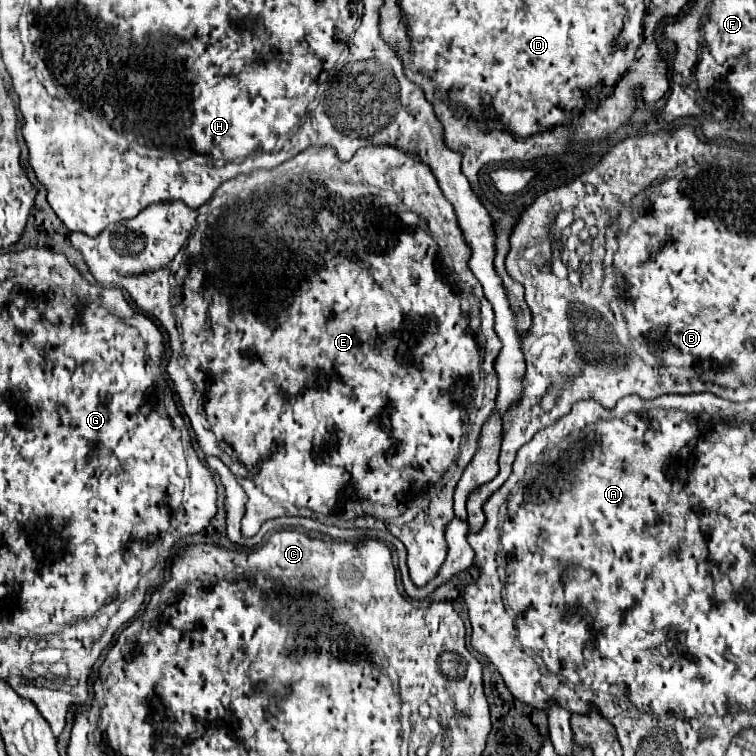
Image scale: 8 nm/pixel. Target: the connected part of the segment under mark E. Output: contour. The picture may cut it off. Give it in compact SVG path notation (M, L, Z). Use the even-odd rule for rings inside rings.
M366 146L366 148L362 148L362 150L358 150L358 152L356 152L356 154L354 154L354 158L352 158L352 160L350 160L350 162L348 162L348 164L344 164L344 170L346 170L346 176L350 176L350 178L360 178L360 180L362 180L362 182L346 182L346 180L344 180L344 178L342 178L342 176L338 176L338 170L336 170L336 168L334 168L334 170L332 170L332 150L330 150L330 148L308 148L308 150L306 150L306 152L304 152L304 154L298 154L298 156L296 156L296 158L292 158L292 160L288 160L288 162L284 162L284 164L280 164L280 166L278 166L278 168L274 168L274 170L262 170L262 196L238 196L238 178L234 178L234 180L228 180L228 182L226 182L226 192L218 192L218 190L216 190L216 192L214 192L214 196L212 196L212 200L210 200L210 202L206 202L206 204L204 204L204 206L202 206L202 208L200 208L200 210L192 210L192 208L188 208L188 206L186 206L186 204L182 204L182 202L166 202L166 204L152 204L152 206L150 206L150 208L144 208L144 210L142 210L142 212L140 212L140 214L138 214L138 216L136 216L136 218L132 218L132 220L124 220L124 222L122 222L122 224L110 224L110 226L108 226L108 228L106 228L106 230L102 230L102 232L100 232L100 234L98 234L98 236L96 236L96 238L90 238L90 236L86 236L86 234L82 234L82 232L72 232L72 236L70 236L70 240L72 240L72 246L74 246L74 248L78 248L78 250L80 250L80 252L82 252L82 254L84 254L84 260L86 260L86 264L88 264L88 268L90 268L90 272L92 272L92 276L94 276L94 278L96 278L96 285L92 285L92 286L102 286L102 288L116 288L116 290L120 290L120 292L122 292L122 296L124 296L124 298L126 298L126 302L128 302L128 304L130 304L130 306L132 306L132 308L134 308L134 310L138 310L138 309L137 309L137 308L135 308L135 307L134 307L134 306L138 306L138 308L142 308L142 310L144 310L144 312L148 312L148 314L152 314L152 316L156 316L156 318L158 318L158 320L160 320L160 324L162 324L162 326L164 326L164 328L166 328L166 332L168 332L168 334L170 334L170 348L172 348L172 356L170 356L170 364L168 364L168 376L170 376L170 378L172 378L172 382L174 382L174 388L176 388L176 392L178 392L178 396L180 396L180 402L182 402L182 406L184 406L184 410L186 410L186 414L188 414L188 418L190 418L190 426L192 426L192 428L194 428L194 432L196 432L196 436L198 436L198 444L200 444L200 442L202 442L202 444L200 444L200 448L202 448L202 450L204 450L204 444L206 444L206 442L204 442L204 434L206 434L206 432L204 432L204 426L208 426L208 424L210 424L210 430L212 430L212 432L214 432L214 434L212 434L212 438L216 438L216 456L218 456L218 457L220 457L220 456L222 456L222 452L224 452L224 453L225 453L225 454L226 454L226 456L222 456L222 461L223 461L223 462L224 462L224 463L225 463L225 464L226 464L226 465L227 465L227 466L228 466L228 467L229 467L229 468L230 468L230 470L231 470L231 471L232 471L232 473L233 473L233 474L234 474L234 475L235 475L235 477L236 477L236 480L238 480L238 482L240 482L240 486L242 486L242 488L244 488L244 492L246 492L246 496L248 496L248 504L246 504L246 514L244 514L244 518L242 518L242 534L244 534L244 536L246 536L246 538L250 538L250 536L254 536L254 534L256 534L256 532L258 532L258 530L260 530L260 526L262 526L262 522L266 522L266 520L268 520L268 518L278 518L278 516L286 516L286 512L290 512L290 514L298 514L298 512L296 512L296 508L308 508L308 510L312 510L312 512L314 512L314 514L316 514L316 516L322 516L322 522L324 522L324 524L334 524L334 520L338 520L338 526L340 526L340 528L358 528L358 526L360 526L360 528L380 528L380 530L384 530L384 528L386 528L386 530L388 530L388 532L392 532L392 534L394 534L394 536L396 536L396 538L398 538L398 540L402 540L402 544L404 544L404 546L406 546L406 550L408 550L408 568L410 568L410 578L412 578L412 582L414 582L414 584L416 584L416 586L418 586L418 588L422 588L422 586L426 586L426 582L428 582L428 580L432 580L432 578L434 578L434 576L436 576L436 572L438 572L438 568L440 568L440 566L442 566L442 562L444 562L444 560L446 560L446 540L444 540L444 528L446 528L446 524L448 524L448 522L450 522L450 520L452 520L452 518L454 518L454 512L452 512L452 494L454 494L454 488L456 488L456 482L458 482L458 478L460 478L460 474L462 474L462 472L464 472L464 468L466 468L466 466L468 466L468 464L470 464L470 460L472 460L472 456L474 456L474 454L475 454L475 453L476 453L476 450L478 450L478 440L476 440L476 442L474 442L474 446L472 446L472 448L474 448L474 450L472 450L472 452L470 452L470 448L466 448L466 452L462 452L462 456L460 456L460 458L458 458L458 454L460 454L460 444L462 444L462 438L464 438L464 436L466 436L466 424L468 424L468 406L470 406L470 404L472 404L472 400L474 400L474 396L476 396L476 384L478 384L478 380L480 380L480 348L478 348L478 340L476 340L476 332L478 332L478 326L480 326L480 320L478 320L478 316L472 316L472 312L470 312L470 308L468 308L468 306L466 306L466 304L464 304L464 298L462 298L462 294L460 294L460 292L458 292L458 290L456 290L456 288L454 288L454 286L450 286L450 284L448 284L448 282L446 282L446 280L442 280L442 278L440 278L440 276L438 276L438 274L436 274L436 268L434 268L434 264L436 264L436 252L438 252L438 246L436 246L436 242L434 242L434 240L432 240L432 236L430 236L430 234L428 234L428 232L426 232L426 230L422 230L422 228L420 228L420 218L424 218L424 220L426 220L426 224L428 224L428 228L430 228L430 232L432 232L432 234L440 234L440 236L444 236L444 240L446 240L446 244L448 244L448 252L450 252L450 256L452 256L452 260L454 260L454 270L456 270L456 272L458 272L458 276L460 276L460 280L462 280L462 282L464 282L464 288L466 288L466 290L468 290L468 292L472 292L472 294L474 294L474 296L476 296L476 298L478 298L478 300L480 300L480 312L482 312L482 336L484 336L484 340L486 340L486 356L490 356L490 368L494 368L494 360L496 360L496 356L498 356L498 352L500 352L500 348L502 348L502 342L500 342L500 338L498 338L498 336L496 336L496 332L494 332L494 328L492 328L492 326L494 326L494 314L492 314L492 306L490 306L490 302L488 302L488 300L486 300L486 298L484 298L484 292L482 292L482 286L480 286L480 284L478 284L478 280L476 280L476 278L474 278L474 274L472 274L472 272L470 272L470 268L468 268L468 260L470 260L470 248L468 248L468 244L466 244L466 240L464 240L464 236L462 236L462 230L460 230L460 228L458 228L458 218L456 218L456 216L454 216L454 208L452 208L452 204L450 204L450 202L448 202L448 200L446 200L446 198L444 198L444 194L442 194L442 190L440 190L440 186L438 186L438 182L436 182L436 178L434 178L434 174L432 174L432 172L430 172L430 168L428 168L428 166L426 166L426 164L420 164L420 162L418 162L418 160L416 160L416 158L414 158L414 156L410 156L410 154L408 154L408 156L406 156L406 154L404 154L404 152L400 152L400 150L396 150L396 148L394 148L394 146ZM340 188L342 188L342 194L340 194L340 192L338 192L338 202L336 202L336 204L330 204L330 196L332 196L332 194L330 194L330 192L334 192L334 190L340 190ZM380 190L394 190L394 192L396 192L396 194L398 194L398 196L400 196L400 200L402 200L402 202L404 202L404 206L406 206L406 208L414 208L414 212L416 212L416 214L418 214L418 216L420 216L420 218L418 218L418 216L416 216L416 214L414 214L414 212L410 212L410 210L406 210L406 208L402 208L402 206L400 206L400 204L398 204L398 206L396 206L396 204L390 204L390 202L388 202L388 200L386 200L386 198L384 198L384 196L382 196L382 192L380 192ZM194 224L196 224L196 226L202 226L202 224L206 224L206 226L208 226L208 230L202 230L202 228L198 228L198 238L200 238L200 242L202 242L202 248L198 248L198 250L194 250L194 252L190 252L190 256L188 256L188 257L182 257L182 255L183 255L183 253L185 253L185 252L183 252L183 249L185 249L185 248L186 248L186 247L187 247L187 244L188 244L188 238L190 238L190 232L192 232L192 228L194 228L194 230L196 230L196 226L194 226ZM181 264L182 264L182 270L180 270L180 274L176 274L176 282L178 282L178 290L180 290L180 298L178 298L178 304L176 304L176 306L174 306L174 310L172 310L172 302L170 302L170 296L168 296L168 298L162 298L162 296L160 296L160 294L172 294L172 292L170 292L170 276L171 276L171 275L172 275L172 271L174 271L174 269L173 269L173 268L175 268L175 267L176 267L176 266L177 266L177 265L181 265ZM188 376L190 376L190 380L192 380L192 382L194 382L194 386L196 386L196 388L200 388L200 390L202 390L202 410L204 410L204 414L202 414L202 412L200 412L200 410L198 410L198 408L200 408L200 406L198 406L198 402L196 402L196 400L194 400L194 396L196 396L196 394L192 394L192 382L190 382L190 380L188 380ZM260 386L266 386L266 388L272 388L272 392L260 392ZM438 476L442 476L442 480L440 480L440 484L442 484L442 488L440 488L440 494L438 494L438 496L442 496L442 506L438 506L438 504L430 504L430 496L434 496L434 484L438 484Z

